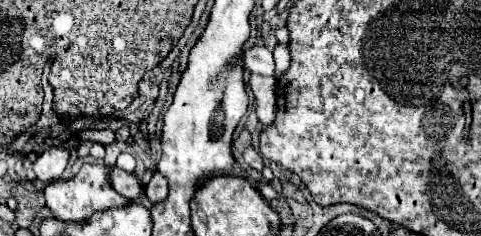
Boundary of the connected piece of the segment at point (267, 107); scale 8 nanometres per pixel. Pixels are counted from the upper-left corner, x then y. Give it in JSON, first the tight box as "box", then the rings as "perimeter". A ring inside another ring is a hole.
{"box":[249,76,277,126],"perimeter":[[[249,76],[249,86],[257,100],[257,118],[269,126],[277,114],[277,80],[269,76]]]}

